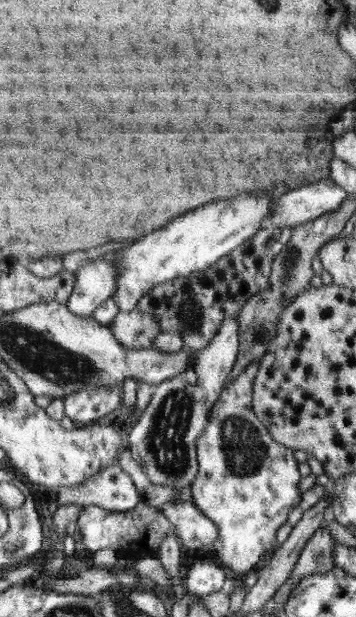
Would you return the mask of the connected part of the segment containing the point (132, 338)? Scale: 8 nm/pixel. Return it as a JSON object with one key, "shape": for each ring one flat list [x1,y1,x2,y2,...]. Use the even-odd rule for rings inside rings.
{"shape":[[138,307,131,312,120,311,108,328,114,332,117,341,125,347,133,346,135,349,153,346,155,338,163,333,158,318,154,314,139,310]]}

